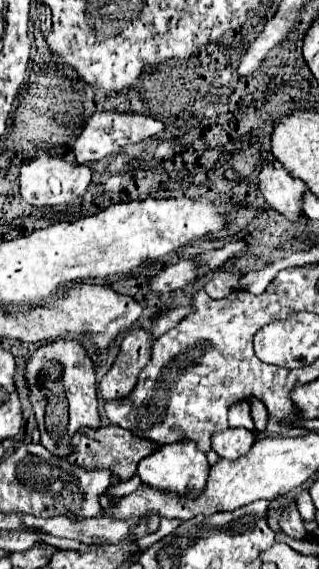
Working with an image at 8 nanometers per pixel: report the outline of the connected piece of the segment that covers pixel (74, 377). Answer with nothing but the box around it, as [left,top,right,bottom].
[23,338,101,456]

